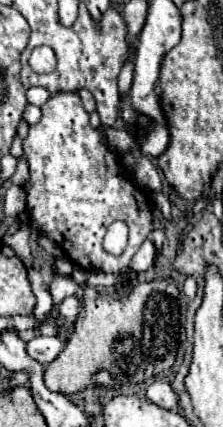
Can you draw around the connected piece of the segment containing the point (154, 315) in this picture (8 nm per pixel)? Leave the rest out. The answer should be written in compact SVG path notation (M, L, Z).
M74 265L72 277L84 289L82 309L64 351L46 367L44 383L56 393L78 393L92 385L96 369L106 367L118 383L136 385L174 365L180 345L182 295L176 279L154 279L132 285L132 295L124 291L98 293L88 287L88 271Z

